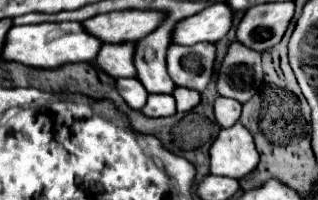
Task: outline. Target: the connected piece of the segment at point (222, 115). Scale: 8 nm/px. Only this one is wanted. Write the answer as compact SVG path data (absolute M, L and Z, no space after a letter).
M218 97L214 101L214 119L220 127L230 127L238 121L238 113L242 111L242 105L234 99L226 99L226 97Z

